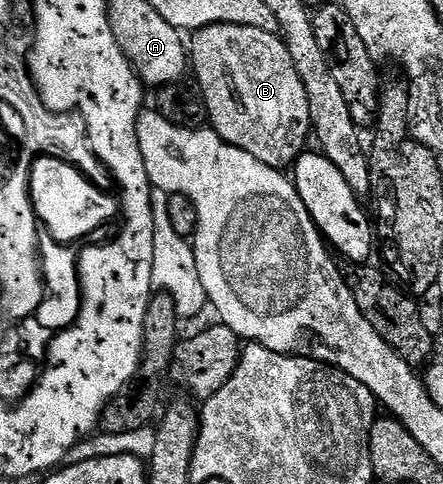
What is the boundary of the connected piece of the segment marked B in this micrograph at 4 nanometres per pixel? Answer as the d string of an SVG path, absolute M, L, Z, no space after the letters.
M222 25L196 31L192 38L191 74L197 77L196 89L205 104L208 125L224 142L243 148L255 160L278 168L292 167L306 149L305 141L311 138L311 108L307 104L307 88L303 88L303 80L295 72L284 41L265 30Z

